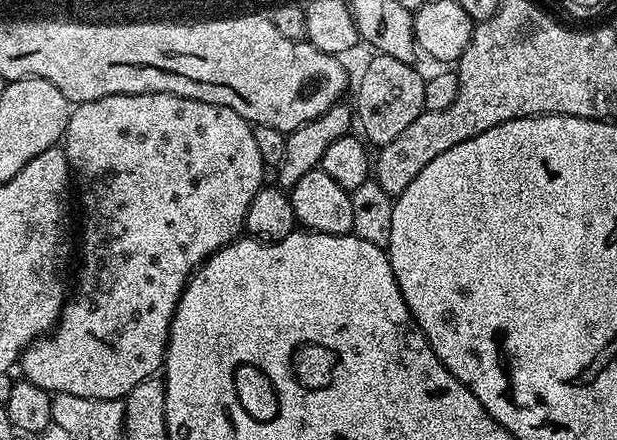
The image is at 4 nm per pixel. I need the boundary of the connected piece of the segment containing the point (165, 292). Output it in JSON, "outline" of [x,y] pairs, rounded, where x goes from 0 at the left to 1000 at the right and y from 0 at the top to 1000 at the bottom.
{"outline":[[[235,211],[233,216],[172,216],[157,230],[126,236],[110,259],[105,309],[109,364],[115,377],[125,452],[141,482],[135,489],[135,600],[128,607],[128,636],[122,643],[122,673],[104,686],[96,732],[86,750],[49,780],[28,827],[36,859],[84,893],[118,895],[144,907],[194,907],[212,891],[216,875],[246,859],[263,836],[271,814],[271,768],[277,732],[290,691],[290,668],[301,657],[303,636],[327,607],[329,598],[365,557],[381,550],[395,523],[400,477],[421,425],[428,423],[423,345],[410,320],[410,286],[392,270],[378,248],[345,239],[318,225],[287,220],[274,211]]]}

